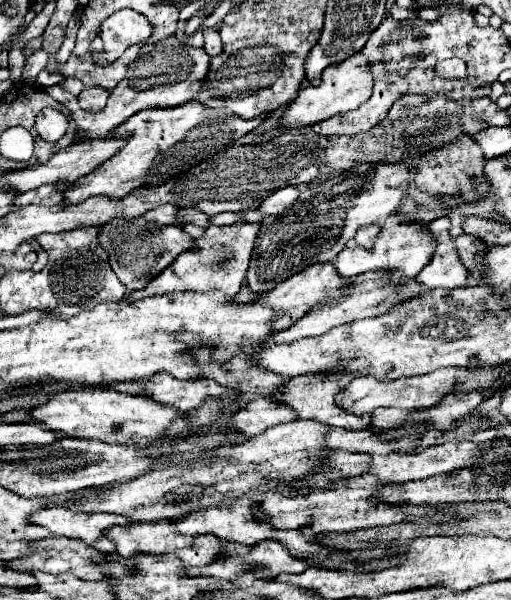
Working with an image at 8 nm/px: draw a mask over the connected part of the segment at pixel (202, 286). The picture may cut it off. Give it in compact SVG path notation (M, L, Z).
M240 221L234 225L224 225L224 227L210 225L206 229L204 237L196 239L198 251L186 251L186 255L180 255L174 261L174 265L170 265L150 287L146 287L146 291L134 291L126 301L150 297L150 295L162 295L162 293L170 293L170 291L206 293L206 291L214 291L214 289L230 295L230 299L232 299L240 291L240 287L246 279L246 271L248 271L248 263L250 263L250 255L252 255L252 247L254 247L258 229L260 229L258 223L246 223L246 221Z

